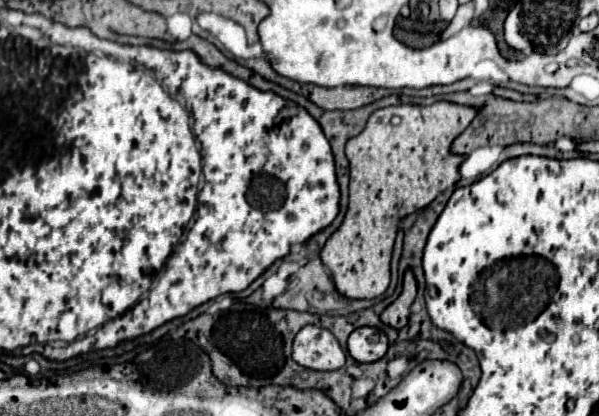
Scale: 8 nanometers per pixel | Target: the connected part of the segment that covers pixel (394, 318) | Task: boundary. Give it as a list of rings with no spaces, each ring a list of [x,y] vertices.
[[[408,270],[404,274],[404,288],[402,288],[402,294],[382,312],[382,322],[400,330],[408,324],[410,320],[410,306],[416,298],[416,292],[418,292],[418,284],[416,284],[416,278],[412,274],[412,270]]]

